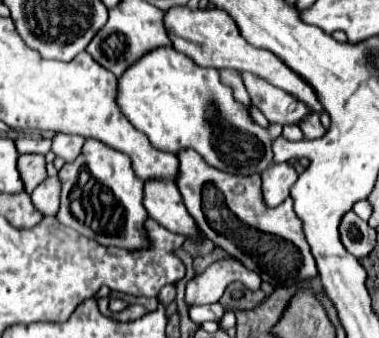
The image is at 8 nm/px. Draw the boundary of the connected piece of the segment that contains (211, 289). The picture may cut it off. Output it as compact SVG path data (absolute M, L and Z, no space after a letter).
M220 260L212 264L204 274L194 276L186 286L186 304L210 304L218 302L230 282L242 282L248 290L258 290L260 282L256 274L248 272L238 260Z

